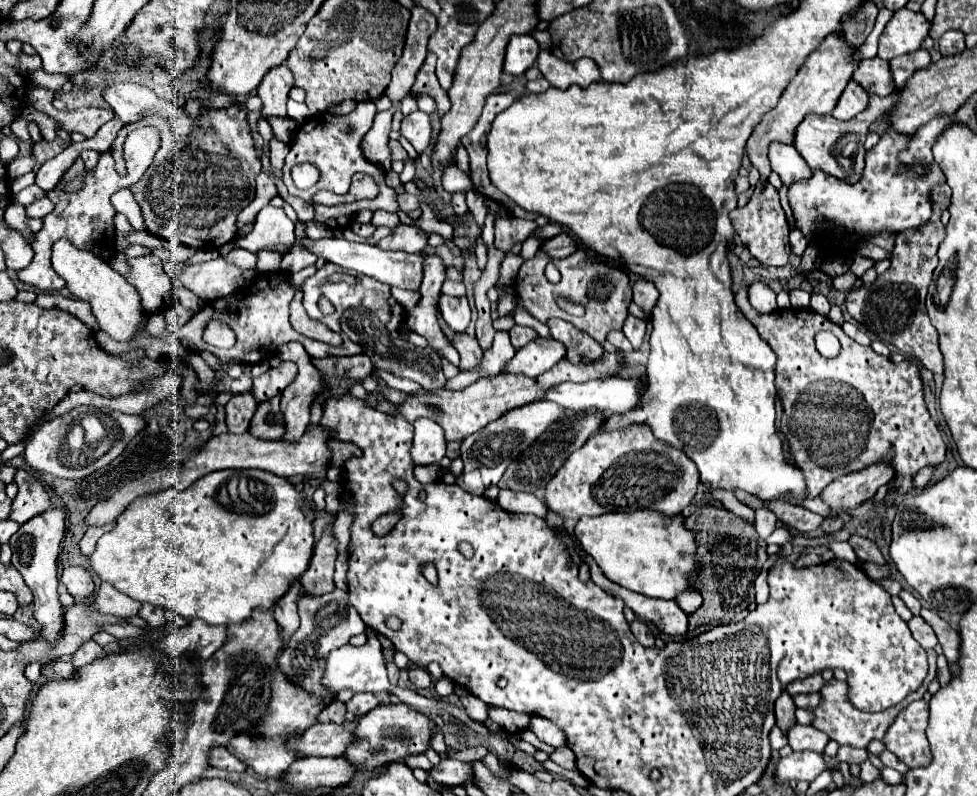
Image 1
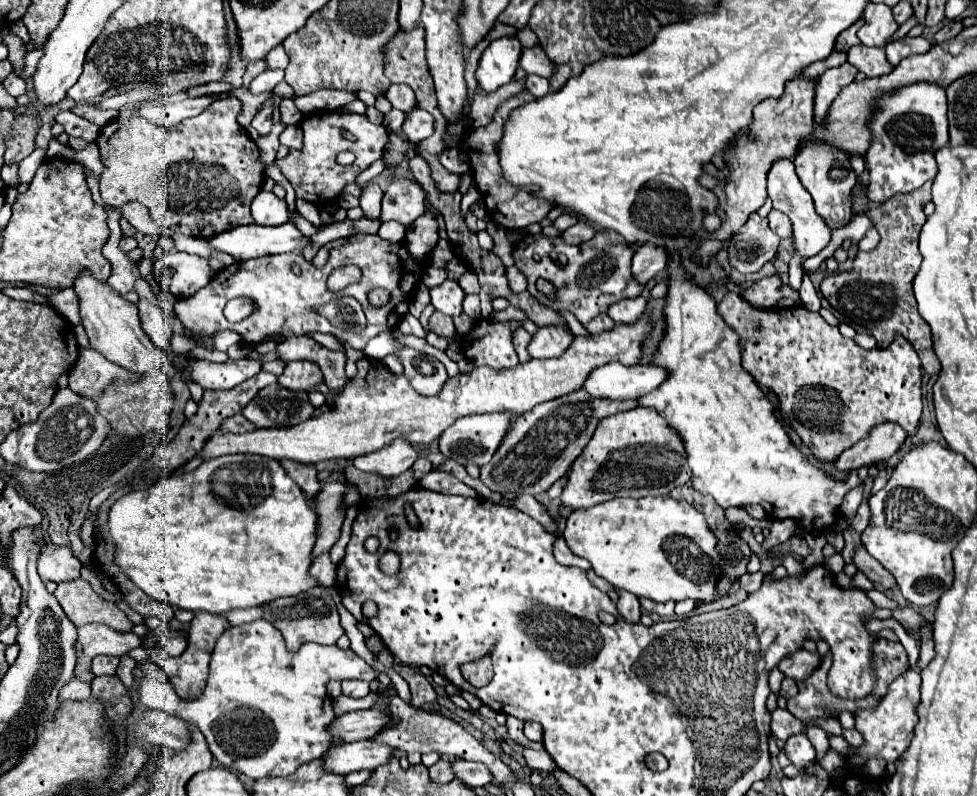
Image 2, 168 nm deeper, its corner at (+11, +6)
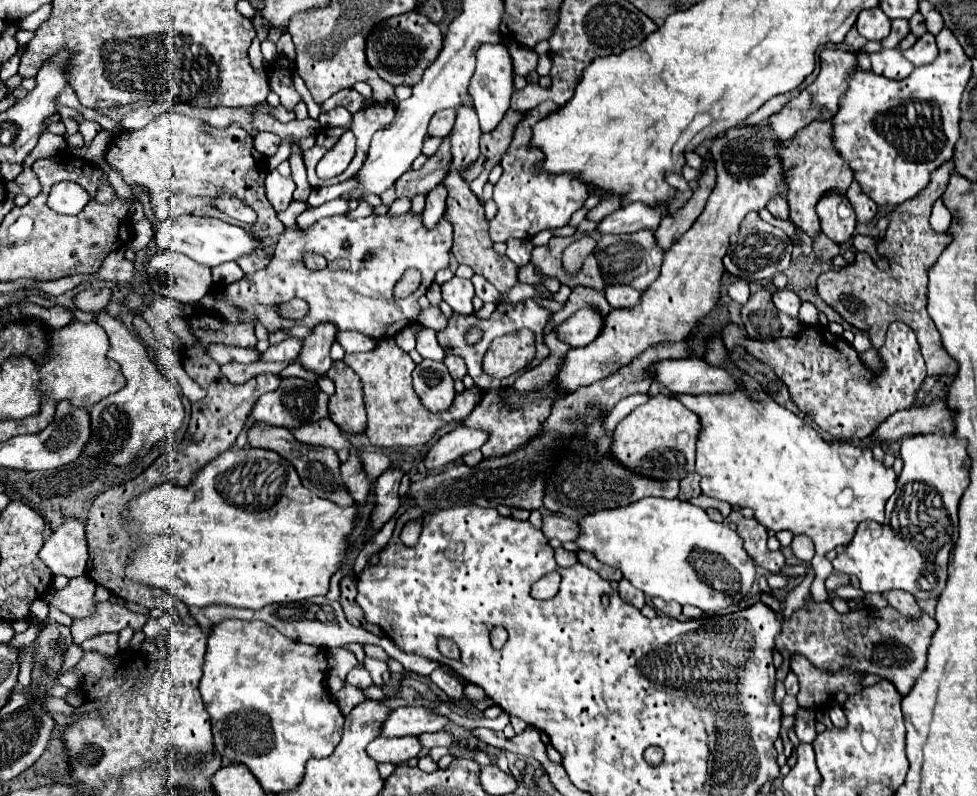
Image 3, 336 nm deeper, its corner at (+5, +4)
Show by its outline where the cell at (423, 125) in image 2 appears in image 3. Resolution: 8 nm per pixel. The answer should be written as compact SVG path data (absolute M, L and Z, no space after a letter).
M443 109L433 115L433 119L429 123L429 135L445 137L451 133L453 123L455 123L455 109Z

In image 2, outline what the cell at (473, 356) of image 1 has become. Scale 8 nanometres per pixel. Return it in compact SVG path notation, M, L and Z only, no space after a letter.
M433 313L431 319L429 319L429 329L441 337L455 337L455 325L453 325L453 319L447 317L447 315L437 315Z

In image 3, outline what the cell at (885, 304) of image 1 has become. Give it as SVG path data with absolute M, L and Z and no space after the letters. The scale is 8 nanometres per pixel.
M951 159L943 163L939 169L935 169L935 173L931 173L931 181L921 193L917 193L913 199L907 199L905 203L897 205L893 211L887 213L891 219L887 227L887 235L877 243L879 255L889 261L887 271L881 271L867 253L857 253L857 261L853 265L847 265L837 271L827 271L817 279L819 297L827 305L831 305L849 325L865 331L871 337L871 349L865 355L865 365L869 369L873 369L873 355L877 355L879 347L885 341L887 325L893 321L903 321L917 335L929 377L957 373L957 363L945 351L941 343L941 335L927 313L927 281L929 281L927 273L951 241L951 237L931 229L929 215L933 203L947 189L949 177L953 173L955 173L955 165Z

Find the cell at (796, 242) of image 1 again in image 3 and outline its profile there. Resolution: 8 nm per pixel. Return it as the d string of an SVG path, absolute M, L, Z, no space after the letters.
M773 197L769 203L767 203L767 209L771 211L773 217L779 217L779 219L789 219L787 217L787 199L785 197Z

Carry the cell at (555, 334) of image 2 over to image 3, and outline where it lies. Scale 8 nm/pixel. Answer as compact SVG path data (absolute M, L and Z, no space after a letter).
M579 309L567 321L563 321L555 331L571 347L583 347L597 339L603 329L605 317L597 309Z

